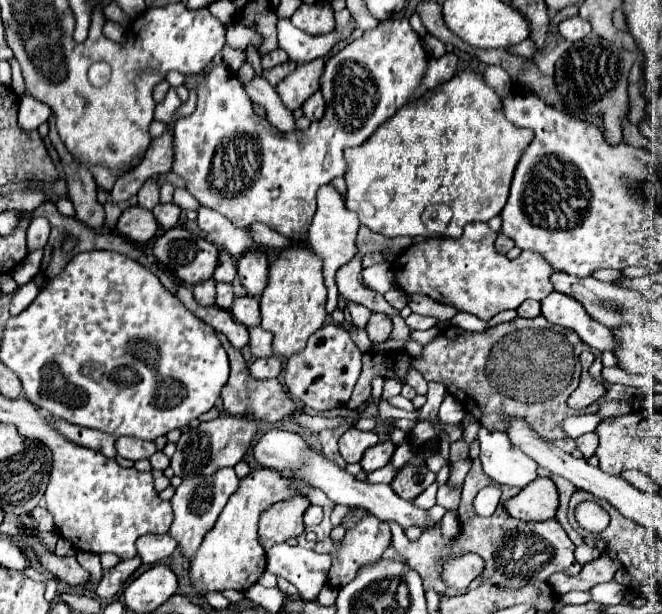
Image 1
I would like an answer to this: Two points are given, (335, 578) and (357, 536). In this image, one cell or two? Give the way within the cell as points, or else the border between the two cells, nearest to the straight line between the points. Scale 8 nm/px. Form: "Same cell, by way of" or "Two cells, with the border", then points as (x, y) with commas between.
Same cell, by way of (346, 559)

